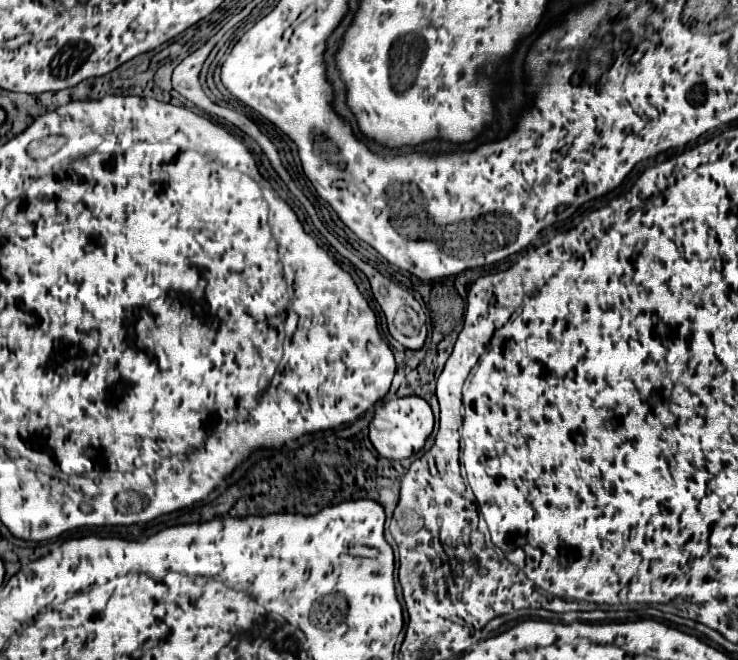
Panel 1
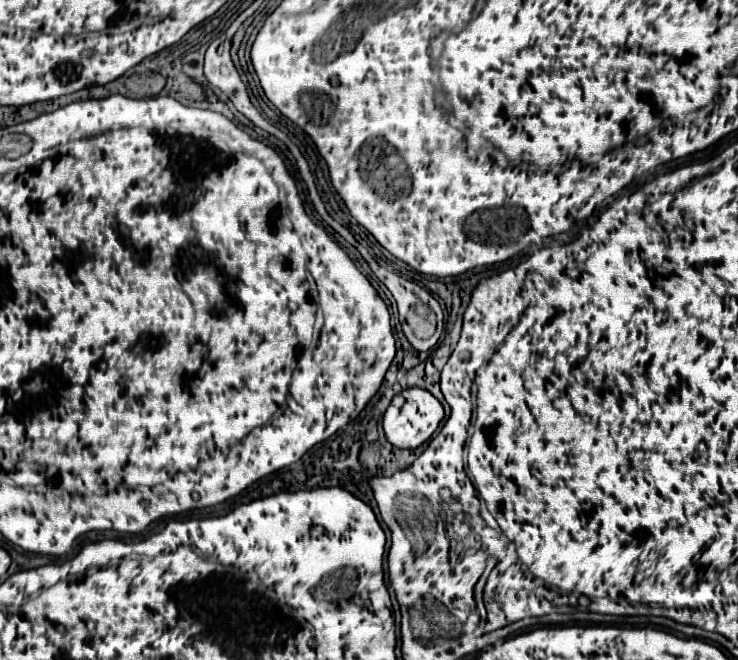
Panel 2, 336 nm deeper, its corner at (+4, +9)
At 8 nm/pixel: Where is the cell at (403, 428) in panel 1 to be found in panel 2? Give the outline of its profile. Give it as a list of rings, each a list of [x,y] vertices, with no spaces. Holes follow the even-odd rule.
[[[406,388],[390,400],[390,404],[384,412],[382,426],[384,426],[386,440],[392,446],[396,446],[396,448],[418,448],[420,444],[424,444],[436,432],[442,418],[444,418],[444,408],[428,390]]]

